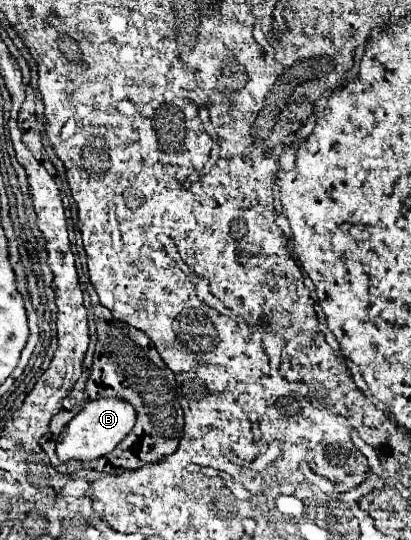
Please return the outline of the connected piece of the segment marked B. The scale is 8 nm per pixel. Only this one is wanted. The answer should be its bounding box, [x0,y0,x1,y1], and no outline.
[56,397,136,463]

